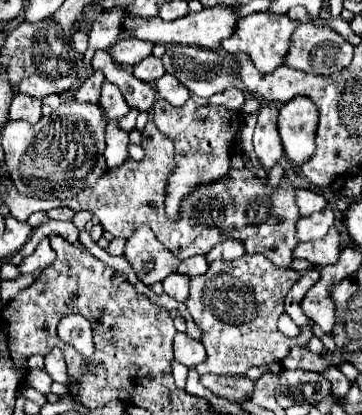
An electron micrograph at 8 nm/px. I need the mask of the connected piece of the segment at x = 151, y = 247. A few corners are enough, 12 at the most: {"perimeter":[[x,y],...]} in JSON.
{"perimeter":[[139,227],[125,245],[125,259],[145,283],[163,281],[179,259]]}

